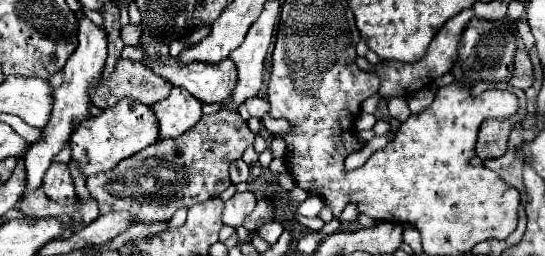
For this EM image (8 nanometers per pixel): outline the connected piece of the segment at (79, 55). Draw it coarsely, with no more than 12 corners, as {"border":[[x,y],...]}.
{"border":[[87,16],[63,68],[43,138],[25,154],[27,190],[89,118],[87,90],[103,74],[107,32]]}

